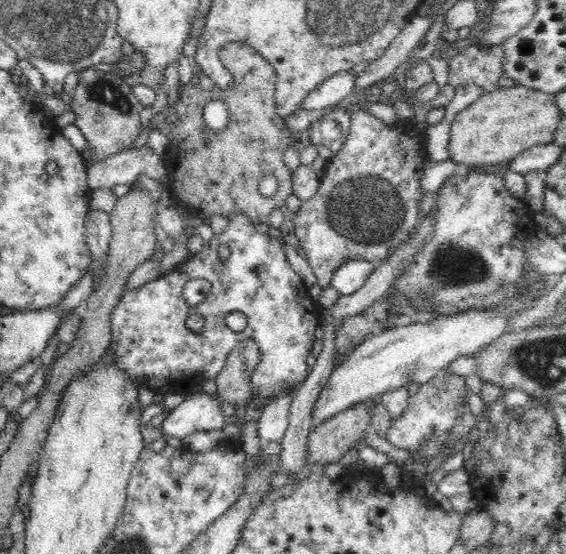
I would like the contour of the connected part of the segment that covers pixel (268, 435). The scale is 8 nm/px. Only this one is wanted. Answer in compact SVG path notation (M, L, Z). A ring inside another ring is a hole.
M283 392L271 397L270 403L262 409L262 415L257 421L257 430L262 444L269 441L280 442L285 436L289 426L292 398L292 392Z

